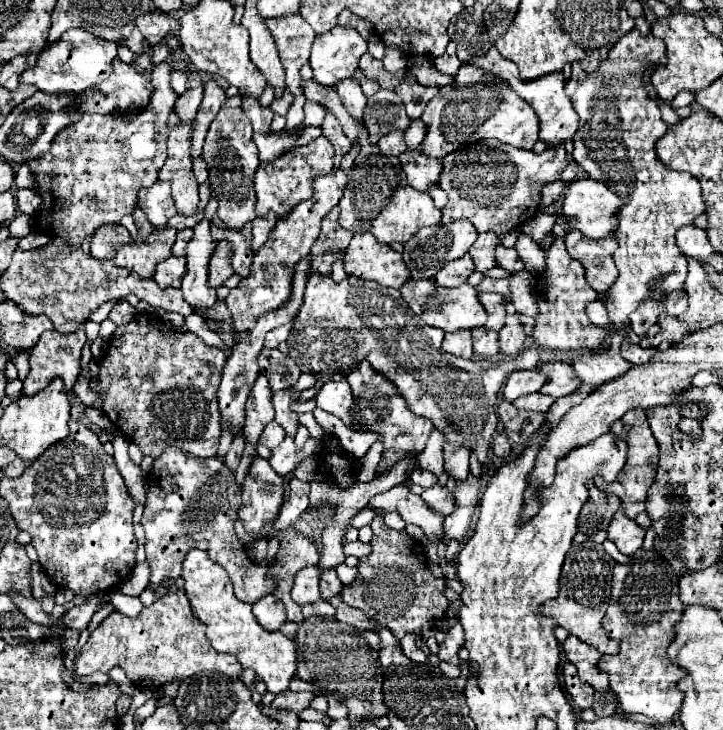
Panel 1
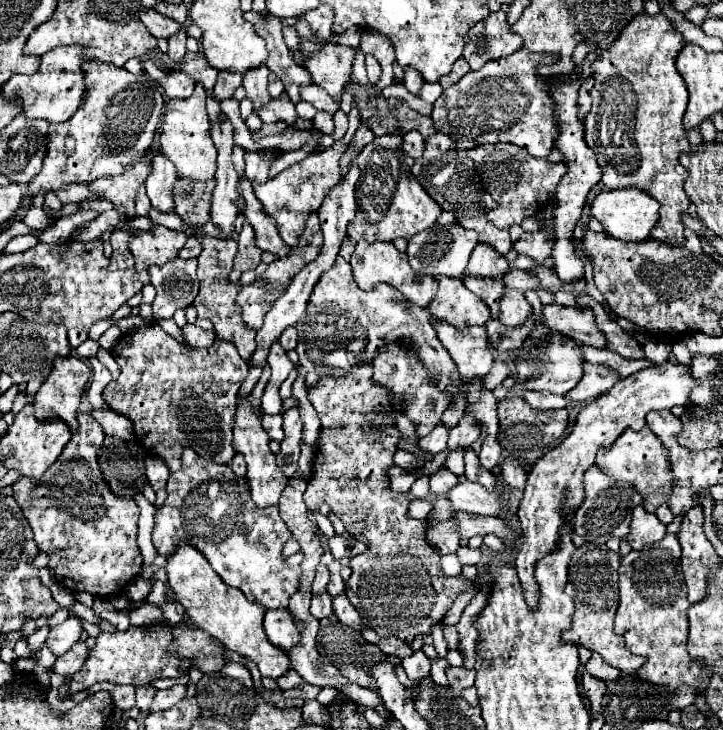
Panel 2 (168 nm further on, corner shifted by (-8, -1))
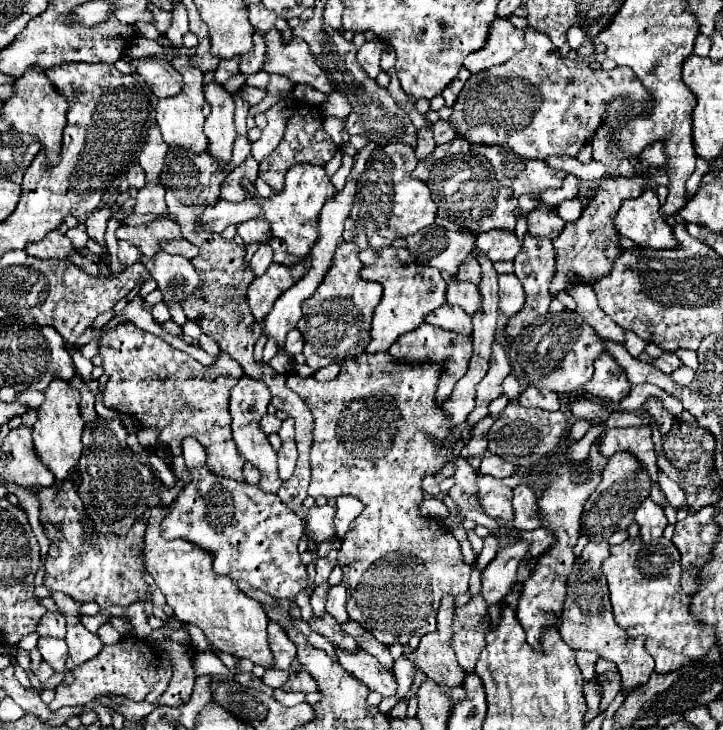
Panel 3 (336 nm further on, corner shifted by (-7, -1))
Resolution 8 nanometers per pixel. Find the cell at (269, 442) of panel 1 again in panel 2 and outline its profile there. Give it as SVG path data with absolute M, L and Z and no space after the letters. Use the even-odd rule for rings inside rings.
M264 414L264 416L262 416L262 426L264 426L264 430L268 432L270 440L282 442L282 436L284 436L282 416L268 416L268 414Z

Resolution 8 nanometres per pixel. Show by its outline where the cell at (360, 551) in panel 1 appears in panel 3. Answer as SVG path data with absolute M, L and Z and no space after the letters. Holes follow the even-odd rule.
M339 496L337 498L335 528L337 528L339 538L343 538L345 532L349 530L349 520L355 520L361 512L363 512L363 504L355 496Z

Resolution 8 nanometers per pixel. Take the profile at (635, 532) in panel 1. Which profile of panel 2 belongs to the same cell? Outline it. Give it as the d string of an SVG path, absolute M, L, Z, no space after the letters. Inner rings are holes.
M642 506L634 508L630 532L626 536L626 542L632 546L632 550L642 550L646 544L654 544L662 540L666 534L666 526L650 512L646 512Z

